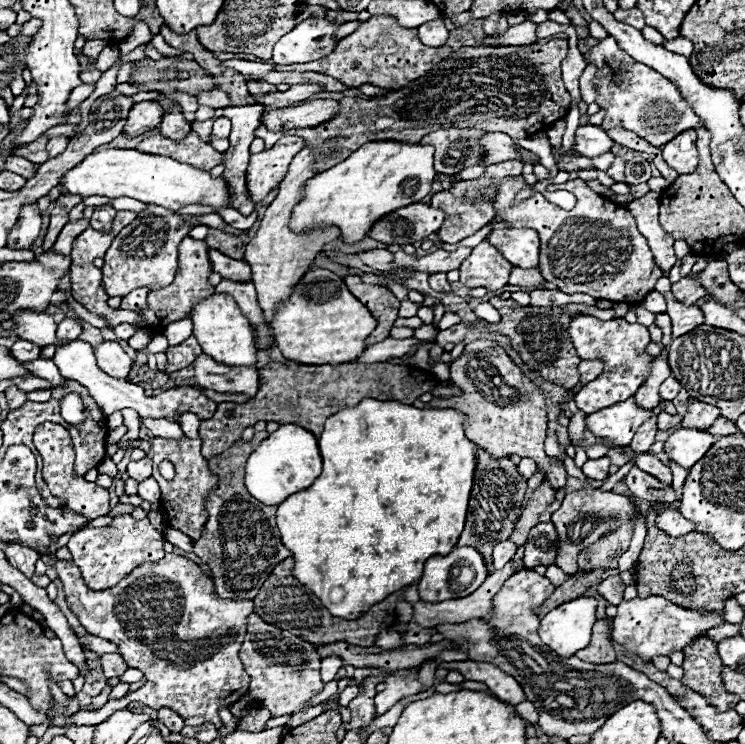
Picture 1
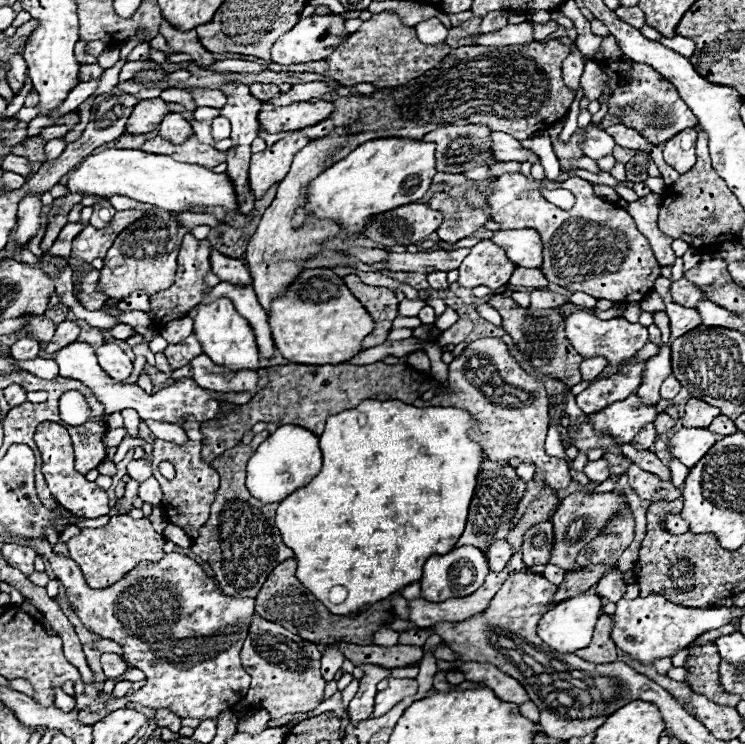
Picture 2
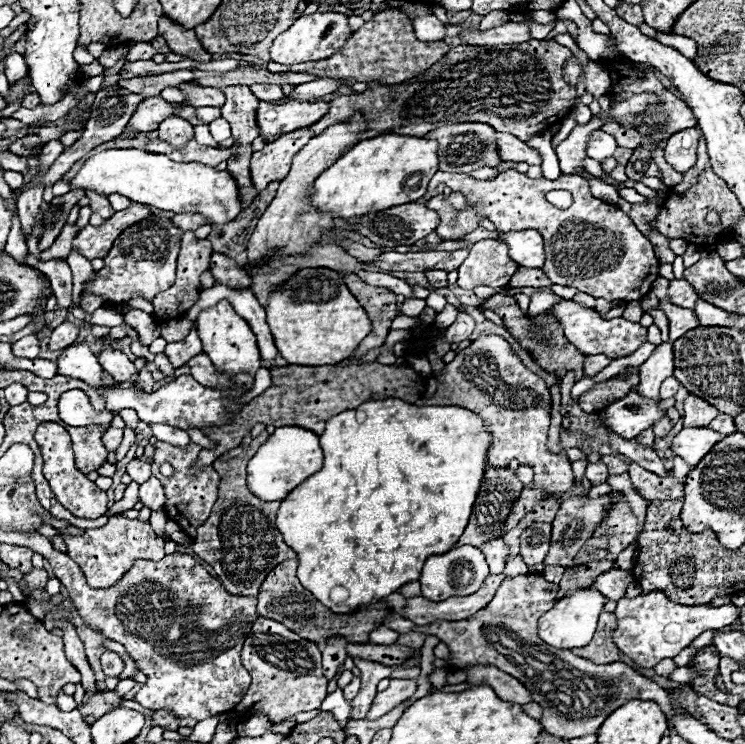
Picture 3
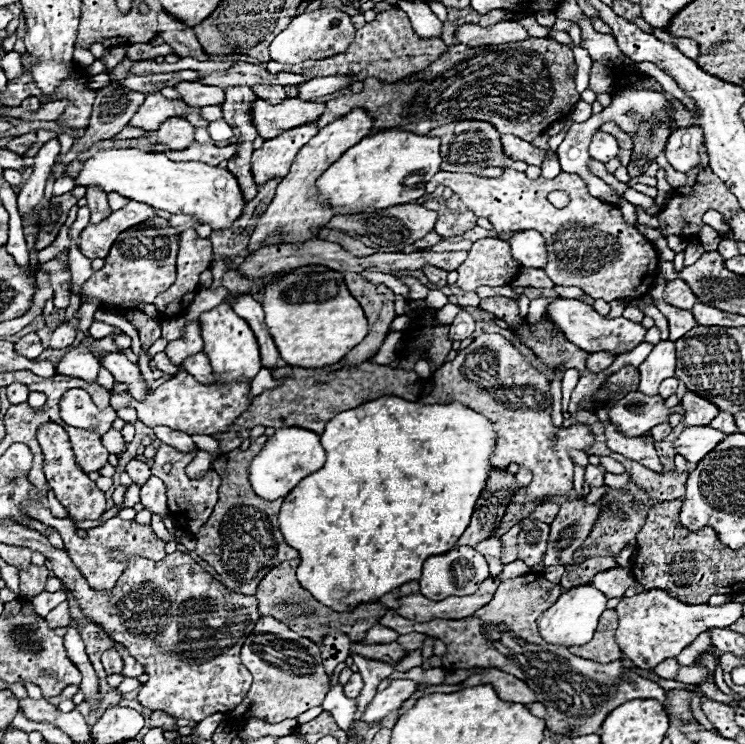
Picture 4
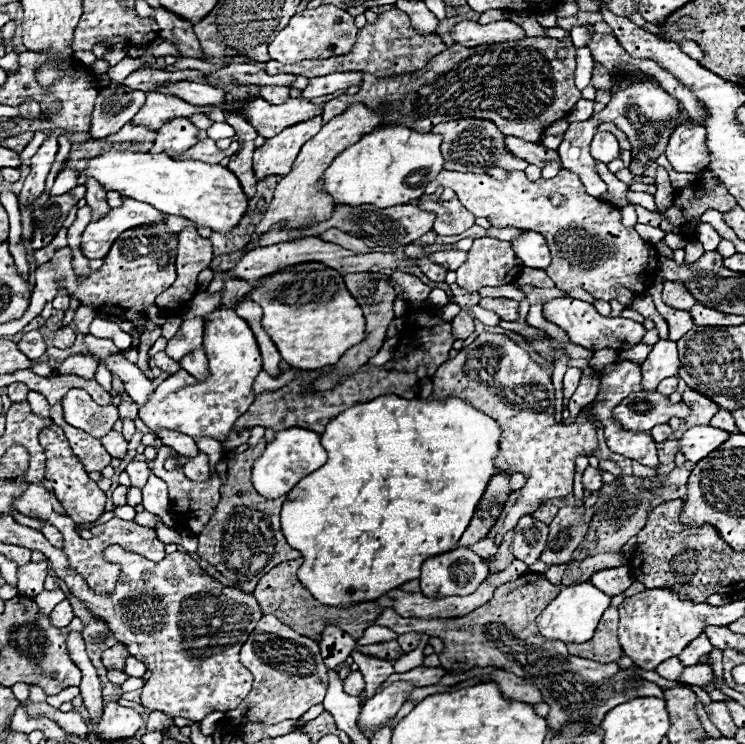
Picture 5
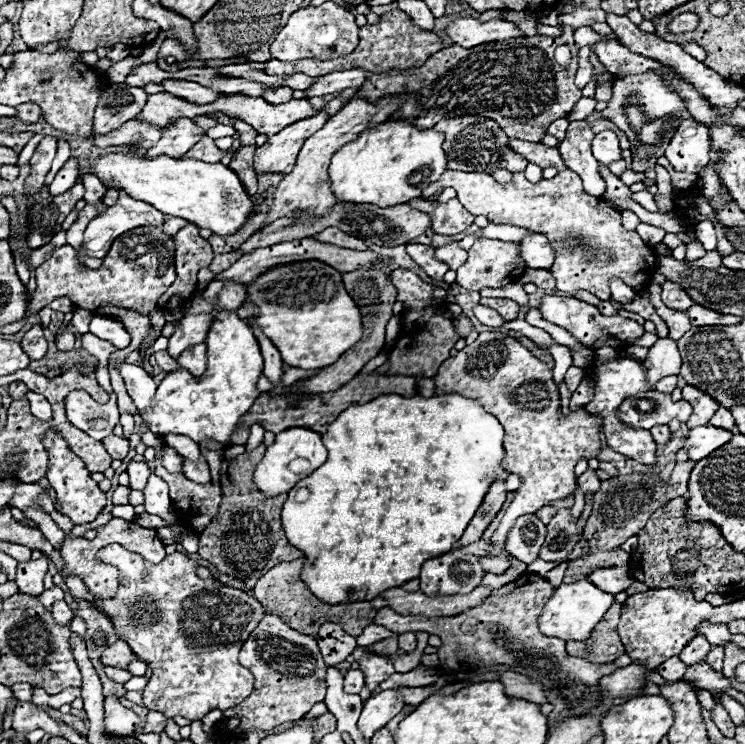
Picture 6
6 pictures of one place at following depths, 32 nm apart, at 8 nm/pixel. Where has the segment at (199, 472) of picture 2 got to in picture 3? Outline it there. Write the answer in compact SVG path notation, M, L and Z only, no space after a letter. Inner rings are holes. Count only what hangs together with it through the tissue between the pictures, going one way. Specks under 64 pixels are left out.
M156 442L154 444L154 456L152 456L152 474L162 482L164 486L164 492L166 492L166 514L170 520L178 522L178 526L192 538L196 538L196 530L198 526L202 526L208 516L210 516L210 510L212 510L212 504L216 502L216 494L218 494L218 484L220 484L220 476L216 474L214 468L202 468L198 472L190 472L192 466L196 464L198 460L198 452L200 452L200 444L196 442L190 442L186 448L178 448L178 446L172 446L168 442ZM162 462L170 462L174 466L174 476L172 478L166 478L158 472L158 466Z

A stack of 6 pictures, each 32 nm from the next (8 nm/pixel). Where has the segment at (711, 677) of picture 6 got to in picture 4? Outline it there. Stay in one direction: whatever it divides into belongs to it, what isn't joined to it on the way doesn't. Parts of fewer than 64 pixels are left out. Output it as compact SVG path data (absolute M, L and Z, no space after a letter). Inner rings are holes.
M682 666L676 672L674 680L684 682L684 684L696 684L700 680L706 680L706 674L708 674L708 670L704 670L704 668L698 668L698 666Z

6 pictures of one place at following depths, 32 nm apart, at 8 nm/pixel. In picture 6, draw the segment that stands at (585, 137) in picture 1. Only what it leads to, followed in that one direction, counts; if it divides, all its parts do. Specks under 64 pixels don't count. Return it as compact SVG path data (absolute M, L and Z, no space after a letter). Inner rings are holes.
M604 130L592 140L592 154L600 164L610 164L622 158L622 150L618 146L618 138L612 130Z

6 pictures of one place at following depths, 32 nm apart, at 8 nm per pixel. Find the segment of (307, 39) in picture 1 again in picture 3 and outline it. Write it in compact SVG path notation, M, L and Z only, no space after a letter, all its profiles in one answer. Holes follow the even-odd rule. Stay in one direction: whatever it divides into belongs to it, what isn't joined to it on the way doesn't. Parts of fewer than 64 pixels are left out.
M314 12L310 16L300 16L286 32L282 32L278 36L270 48L270 56L278 64L300 64L300 62L310 62L310 60L324 60L324 58L332 56L334 52L338 52L348 42L350 36L352 36L352 32L348 30L346 14Z

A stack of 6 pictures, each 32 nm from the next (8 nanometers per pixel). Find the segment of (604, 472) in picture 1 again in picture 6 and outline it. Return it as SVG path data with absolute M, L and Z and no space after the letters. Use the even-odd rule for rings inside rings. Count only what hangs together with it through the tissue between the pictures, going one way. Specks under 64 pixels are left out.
M588 468L588 470L578 478L578 482L580 482L580 488L582 488L584 494L594 494L594 492L600 488L600 478L596 476L596 470L592 470L592 468Z

